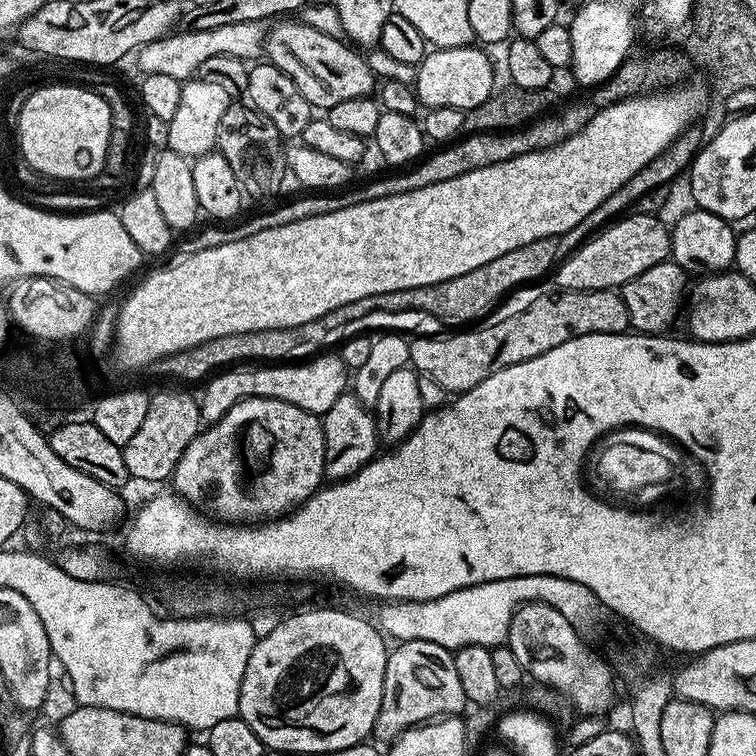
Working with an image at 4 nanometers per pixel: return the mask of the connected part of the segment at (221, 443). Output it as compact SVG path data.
M253 398L239 400L221 420L193 438L172 472L170 484L176 487L173 488L175 495L213 520L257 525L287 516L305 504L325 480L321 417L290 402Z

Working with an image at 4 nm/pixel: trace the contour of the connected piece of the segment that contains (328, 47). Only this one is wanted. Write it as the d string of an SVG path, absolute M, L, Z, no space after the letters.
M296 18L273 23L267 33L267 63L278 66L278 70L285 72L294 86L302 90L302 98L306 98L306 102L316 110L327 110L338 106L338 102L346 102L346 98L365 95L362 82L366 78L366 72L364 60L359 54L361 55L351 43L345 42L341 37L331 37L330 34L316 30L314 26L301 24Z

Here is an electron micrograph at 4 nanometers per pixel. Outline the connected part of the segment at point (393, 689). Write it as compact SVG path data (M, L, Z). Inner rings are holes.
M406 642L397 643L389 651L386 662L386 678L382 686L382 706L378 710L376 727L374 729L375 739L391 742L397 736L401 736L407 728L415 724L427 724L429 720L454 716L463 713L466 708L462 682L458 682L458 670L454 666L454 655L449 649L438 646L434 642Z

